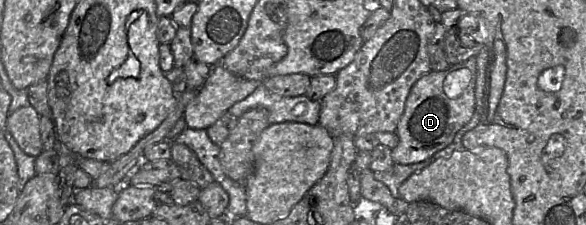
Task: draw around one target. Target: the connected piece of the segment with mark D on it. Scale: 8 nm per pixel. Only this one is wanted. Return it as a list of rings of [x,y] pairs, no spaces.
[[[472,56],[463,63],[451,65],[447,70],[431,70],[412,86],[395,131],[399,138],[398,145],[391,150],[395,164],[423,162],[451,144],[456,133],[475,112],[476,71],[477,58]]]

